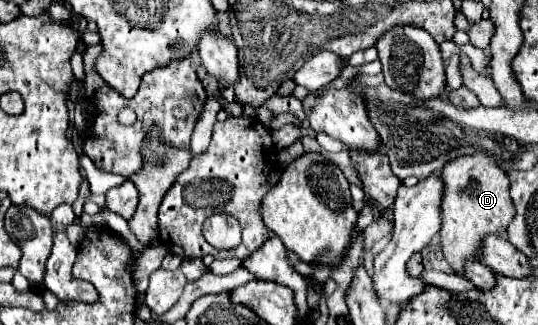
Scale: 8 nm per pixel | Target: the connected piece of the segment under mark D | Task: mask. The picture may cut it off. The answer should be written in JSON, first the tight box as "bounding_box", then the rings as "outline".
{"bounding_box":[441,152,513,274],"outline":[[[479,152],[447,162],[441,170],[441,182],[441,246],[453,270],[461,274],[465,260],[477,260],[481,238],[493,232],[503,234],[507,222],[513,218],[513,204],[507,190],[509,178],[489,156]]]}

